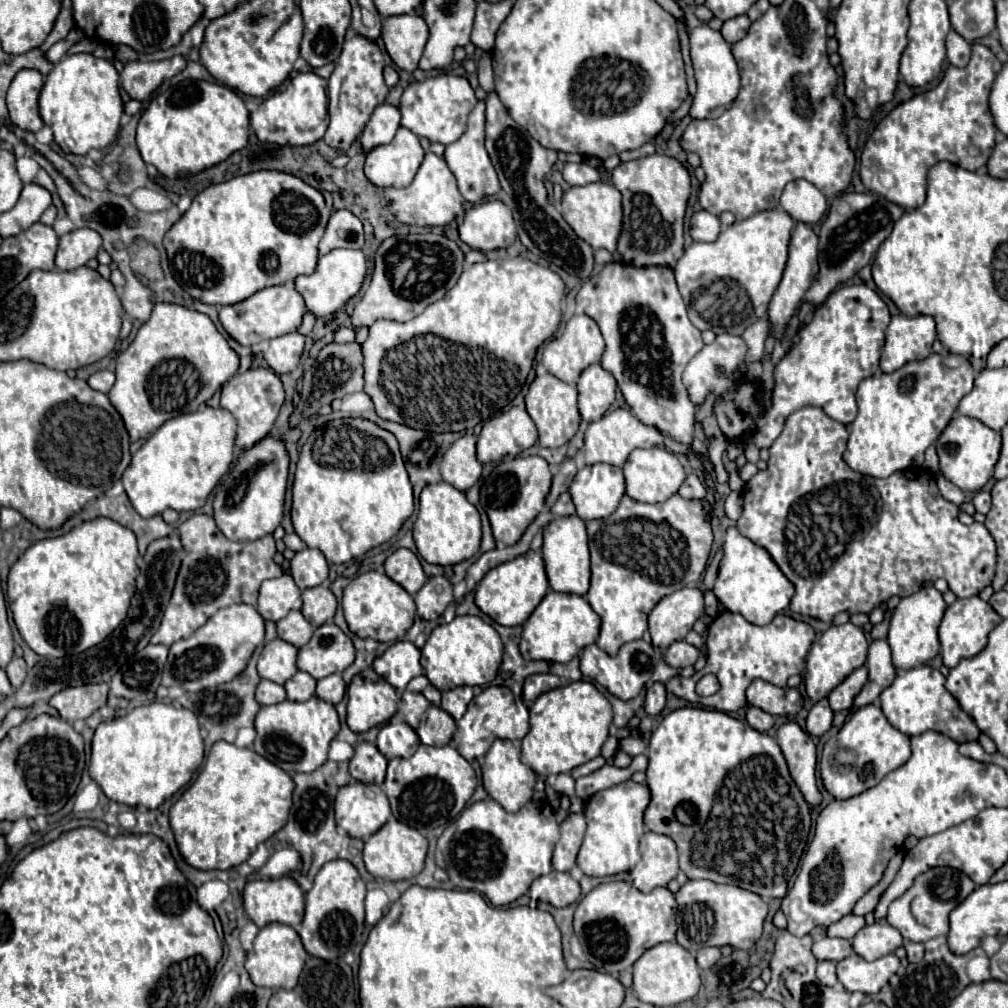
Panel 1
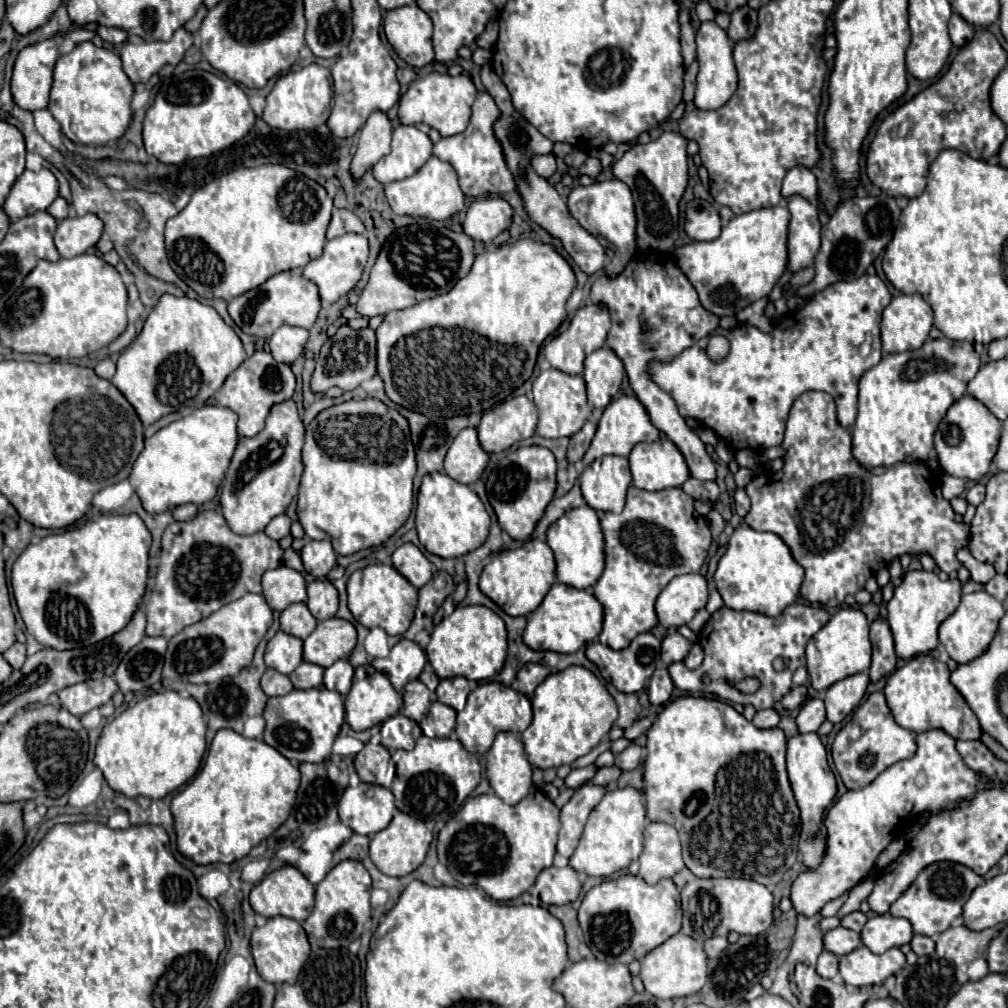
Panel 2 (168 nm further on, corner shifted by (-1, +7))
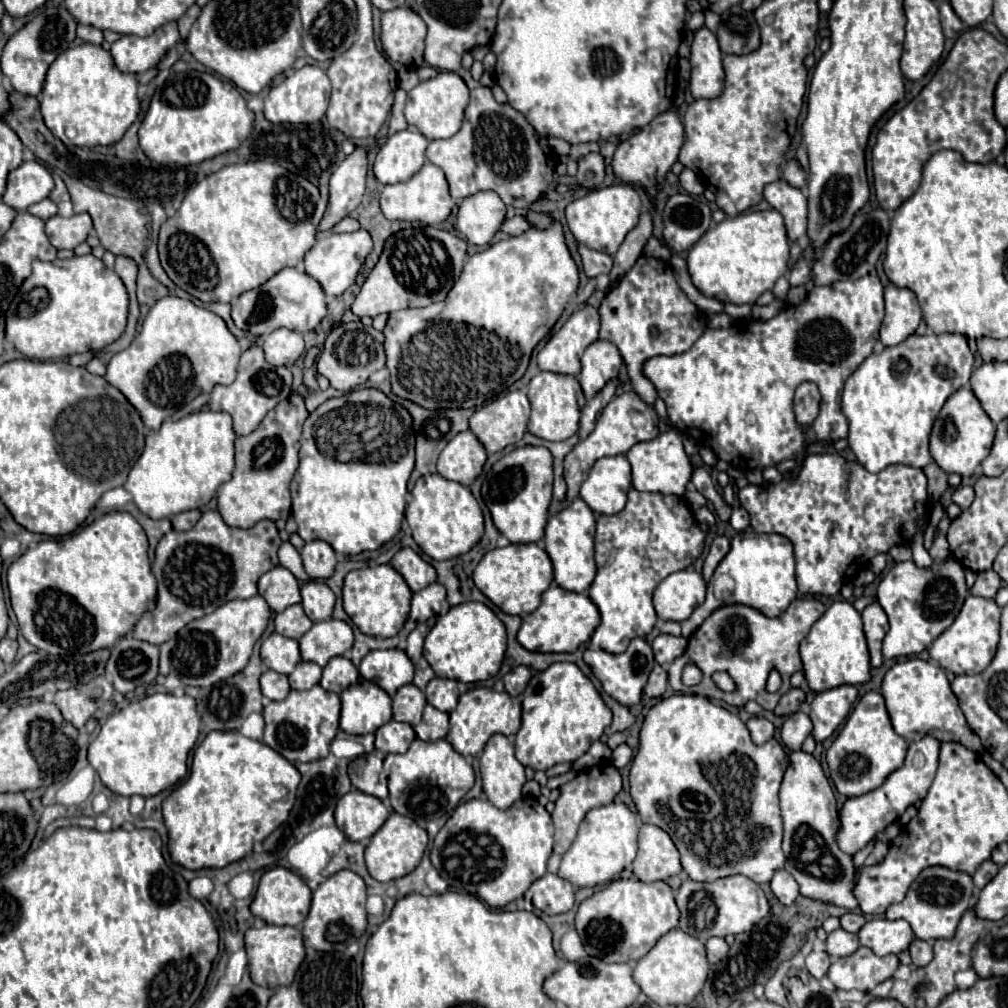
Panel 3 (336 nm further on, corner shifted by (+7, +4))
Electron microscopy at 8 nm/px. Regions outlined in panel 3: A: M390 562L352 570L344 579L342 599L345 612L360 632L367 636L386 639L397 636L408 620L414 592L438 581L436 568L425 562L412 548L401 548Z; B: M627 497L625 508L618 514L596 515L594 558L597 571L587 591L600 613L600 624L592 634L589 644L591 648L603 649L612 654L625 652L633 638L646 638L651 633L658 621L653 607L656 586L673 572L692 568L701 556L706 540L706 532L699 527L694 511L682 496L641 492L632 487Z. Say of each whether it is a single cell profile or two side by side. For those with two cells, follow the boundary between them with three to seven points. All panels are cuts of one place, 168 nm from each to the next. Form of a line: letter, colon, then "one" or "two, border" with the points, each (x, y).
A: two, border (391, 563), (392, 567), (413, 592)
B: one

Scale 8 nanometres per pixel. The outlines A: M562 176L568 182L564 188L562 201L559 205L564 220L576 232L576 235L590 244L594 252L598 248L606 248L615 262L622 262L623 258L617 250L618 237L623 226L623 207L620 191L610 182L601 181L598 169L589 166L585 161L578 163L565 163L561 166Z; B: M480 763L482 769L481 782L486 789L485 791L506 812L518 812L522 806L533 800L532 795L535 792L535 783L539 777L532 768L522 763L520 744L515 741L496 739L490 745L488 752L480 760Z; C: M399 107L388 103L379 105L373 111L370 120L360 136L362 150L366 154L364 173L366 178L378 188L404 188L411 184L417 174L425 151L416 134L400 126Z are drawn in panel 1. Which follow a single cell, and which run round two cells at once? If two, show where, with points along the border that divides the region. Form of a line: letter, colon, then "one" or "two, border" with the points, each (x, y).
A: two, border (600, 181), (584, 184), (568, 187)
B: one
C: two, border (401, 127), (387, 143), (378, 145), (367, 155)

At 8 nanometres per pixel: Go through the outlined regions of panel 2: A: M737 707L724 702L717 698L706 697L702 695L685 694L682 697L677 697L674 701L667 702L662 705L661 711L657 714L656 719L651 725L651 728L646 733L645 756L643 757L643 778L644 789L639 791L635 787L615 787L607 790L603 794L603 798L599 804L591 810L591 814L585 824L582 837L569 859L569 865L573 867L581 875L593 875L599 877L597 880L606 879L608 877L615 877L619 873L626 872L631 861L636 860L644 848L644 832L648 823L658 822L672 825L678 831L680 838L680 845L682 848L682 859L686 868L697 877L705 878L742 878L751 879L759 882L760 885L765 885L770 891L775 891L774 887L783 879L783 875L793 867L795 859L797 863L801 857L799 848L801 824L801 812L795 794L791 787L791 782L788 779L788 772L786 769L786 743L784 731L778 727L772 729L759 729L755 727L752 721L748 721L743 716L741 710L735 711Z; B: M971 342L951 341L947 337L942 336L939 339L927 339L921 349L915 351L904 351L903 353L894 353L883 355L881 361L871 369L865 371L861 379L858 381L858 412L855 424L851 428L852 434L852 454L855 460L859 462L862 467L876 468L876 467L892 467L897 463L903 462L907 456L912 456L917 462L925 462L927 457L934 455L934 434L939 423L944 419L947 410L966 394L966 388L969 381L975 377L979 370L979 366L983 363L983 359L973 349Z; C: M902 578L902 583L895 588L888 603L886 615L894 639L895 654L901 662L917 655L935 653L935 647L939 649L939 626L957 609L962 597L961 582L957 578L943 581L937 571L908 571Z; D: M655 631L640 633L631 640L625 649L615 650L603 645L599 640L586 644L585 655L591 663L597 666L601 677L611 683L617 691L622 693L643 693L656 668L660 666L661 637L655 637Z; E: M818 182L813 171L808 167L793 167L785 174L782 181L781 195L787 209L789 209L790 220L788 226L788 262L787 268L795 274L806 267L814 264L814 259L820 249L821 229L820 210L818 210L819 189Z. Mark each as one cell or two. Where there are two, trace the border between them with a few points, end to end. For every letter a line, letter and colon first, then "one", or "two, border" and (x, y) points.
A: two, border (643, 791), (645, 814), (650, 821)
B: one
C: one
D: one
E: two, border (783, 201), (794, 194), (798, 194), (810, 202), (816, 203)

